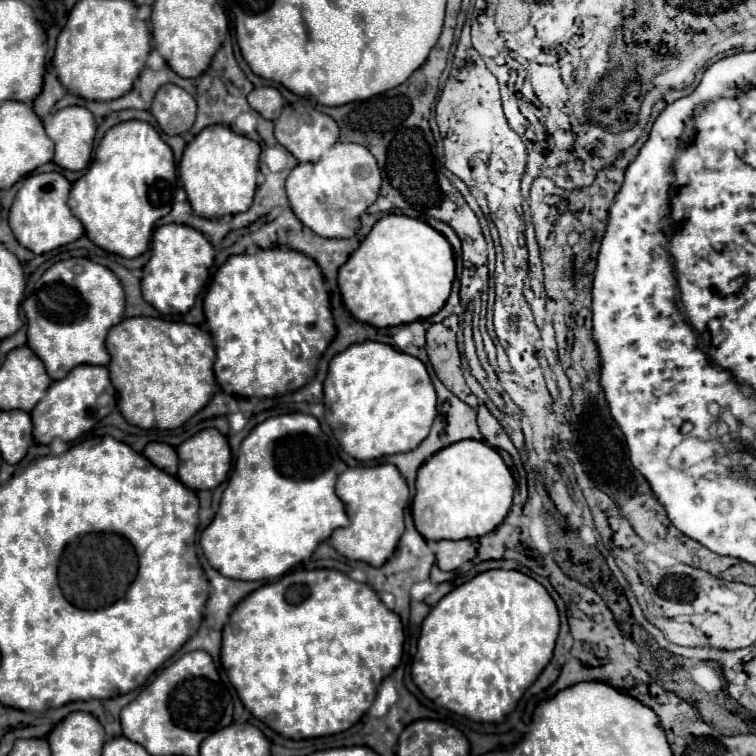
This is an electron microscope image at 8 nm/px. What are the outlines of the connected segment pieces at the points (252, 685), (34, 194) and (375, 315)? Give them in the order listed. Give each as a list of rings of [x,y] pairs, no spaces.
[[[317,568],[317,570],[289,572],[283,578],[279,578],[277,582],[265,584],[265,586],[257,588],[255,592],[251,592],[247,598],[243,598],[243,602],[239,602],[239,606],[235,606],[231,616],[229,616],[227,624],[223,626],[223,646],[221,646],[223,668],[225,668],[231,684],[235,686],[241,702],[245,704],[245,708],[255,718],[265,722],[269,728],[273,728],[275,732],[279,732],[281,736],[287,736],[291,740],[305,740],[305,738],[319,738],[319,736],[339,734],[339,732],[345,732],[347,728],[351,728],[355,722],[359,722],[359,718],[373,704],[381,680],[395,670],[395,666],[399,664],[401,654],[403,654],[403,640],[405,638],[403,638],[401,618],[381,602],[381,598],[375,594],[375,590],[369,584],[355,582],[355,580],[351,580],[347,574],[343,574],[339,570],[327,570],[327,568],[319,570]]]
[[[59,172],[31,174],[23,180],[23,186],[17,192],[9,212],[11,230],[17,236],[21,246],[29,248],[35,254],[43,254],[83,236],[83,224],[71,214],[67,206],[69,190],[71,190],[71,184]]]
[[[387,214],[339,268],[339,288],[345,306],[359,320],[377,328],[399,326],[437,314],[451,294],[455,280],[453,250],[447,238],[427,222]]]

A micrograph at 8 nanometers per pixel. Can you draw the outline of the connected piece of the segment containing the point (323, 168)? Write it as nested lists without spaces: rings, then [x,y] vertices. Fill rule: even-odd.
[[[337,142],[319,162],[297,164],[287,178],[287,196],[295,216],[323,238],[351,238],[359,230],[359,216],[377,200],[381,186],[373,154],[359,144]]]

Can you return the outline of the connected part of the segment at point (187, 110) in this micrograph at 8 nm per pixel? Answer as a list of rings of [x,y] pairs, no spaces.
[[[175,84],[161,86],[151,106],[151,114],[157,118],[161,130],[169,136],[177,136],[191,130],[191,126],[195,124],[195,112],[195,98]]]

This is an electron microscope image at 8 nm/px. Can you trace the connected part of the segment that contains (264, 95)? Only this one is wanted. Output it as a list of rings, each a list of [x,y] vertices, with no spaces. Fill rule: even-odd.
[[[261,86],[251,90],[247,94],[247,102],[251,104],[253,110],[257,110],[267,120],[275,120],[283,108],[283,96],[273,86]]]

